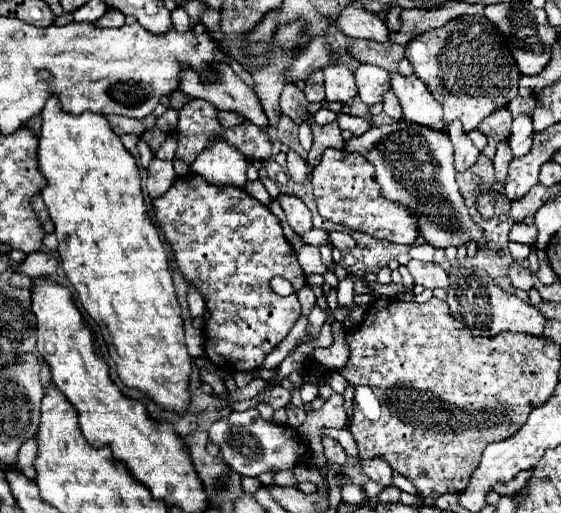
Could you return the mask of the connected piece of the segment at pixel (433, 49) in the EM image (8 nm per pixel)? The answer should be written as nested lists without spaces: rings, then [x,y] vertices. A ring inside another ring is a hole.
[[[459,16],[451,22],[447,22],[443,28],[429,30],[421,36],[415,36],[407,44],[405,56],[413,64],[415,76],[425,82],[425,86],[429,88],[433,98],[443,106],[445,122],[459,118],[463,122],[465,132],[475,130],[485,116],[503,108],[511,98],[517,96],[521,72],[519,72],[517,62],[513,60],[513,56],[507,48],[507,42],[501,36],[501,32],[485,16]]]

